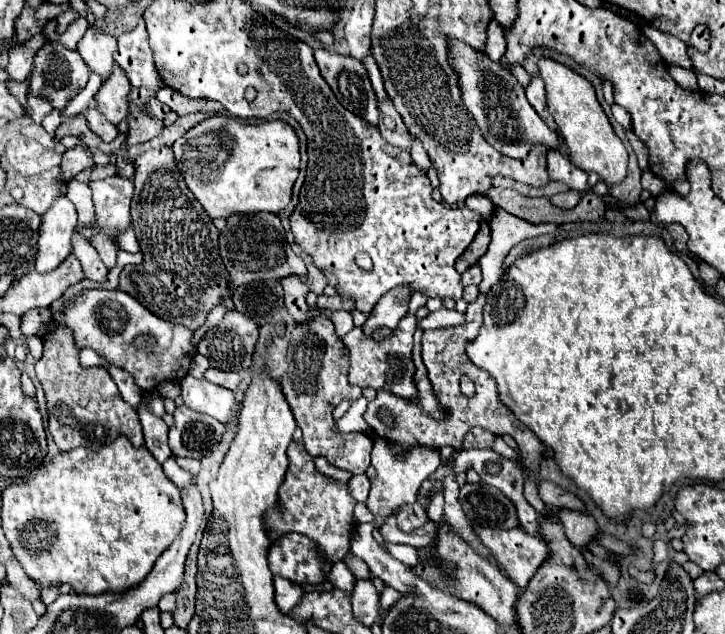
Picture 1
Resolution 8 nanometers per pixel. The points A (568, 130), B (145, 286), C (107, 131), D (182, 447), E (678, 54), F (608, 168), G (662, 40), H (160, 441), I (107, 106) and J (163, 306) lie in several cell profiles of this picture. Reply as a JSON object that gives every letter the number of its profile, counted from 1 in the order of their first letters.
{"A":1,"B":2,"C":3,"D":4,"E":5,"F":1,"G":5,"H":6,"I":7,"J":2}

